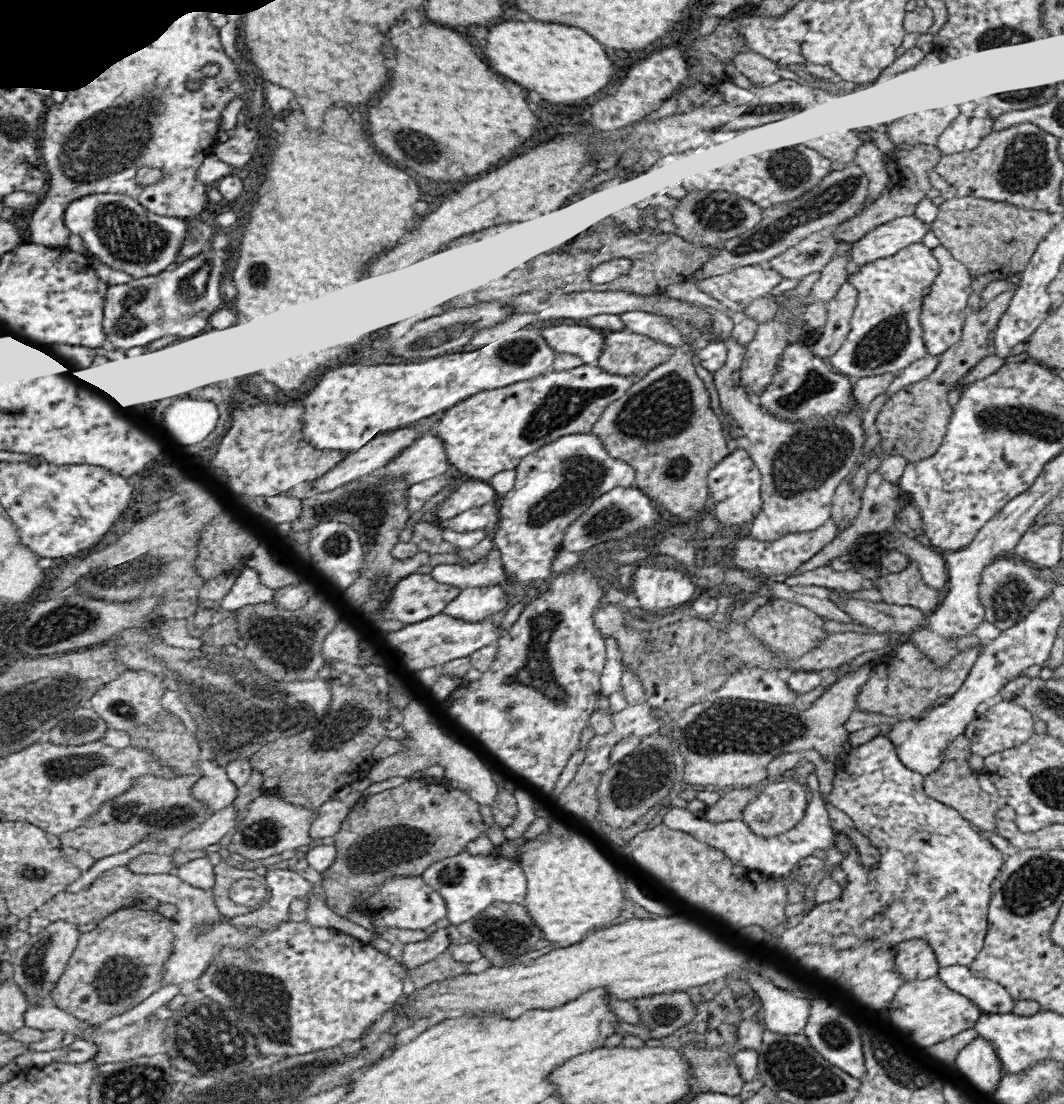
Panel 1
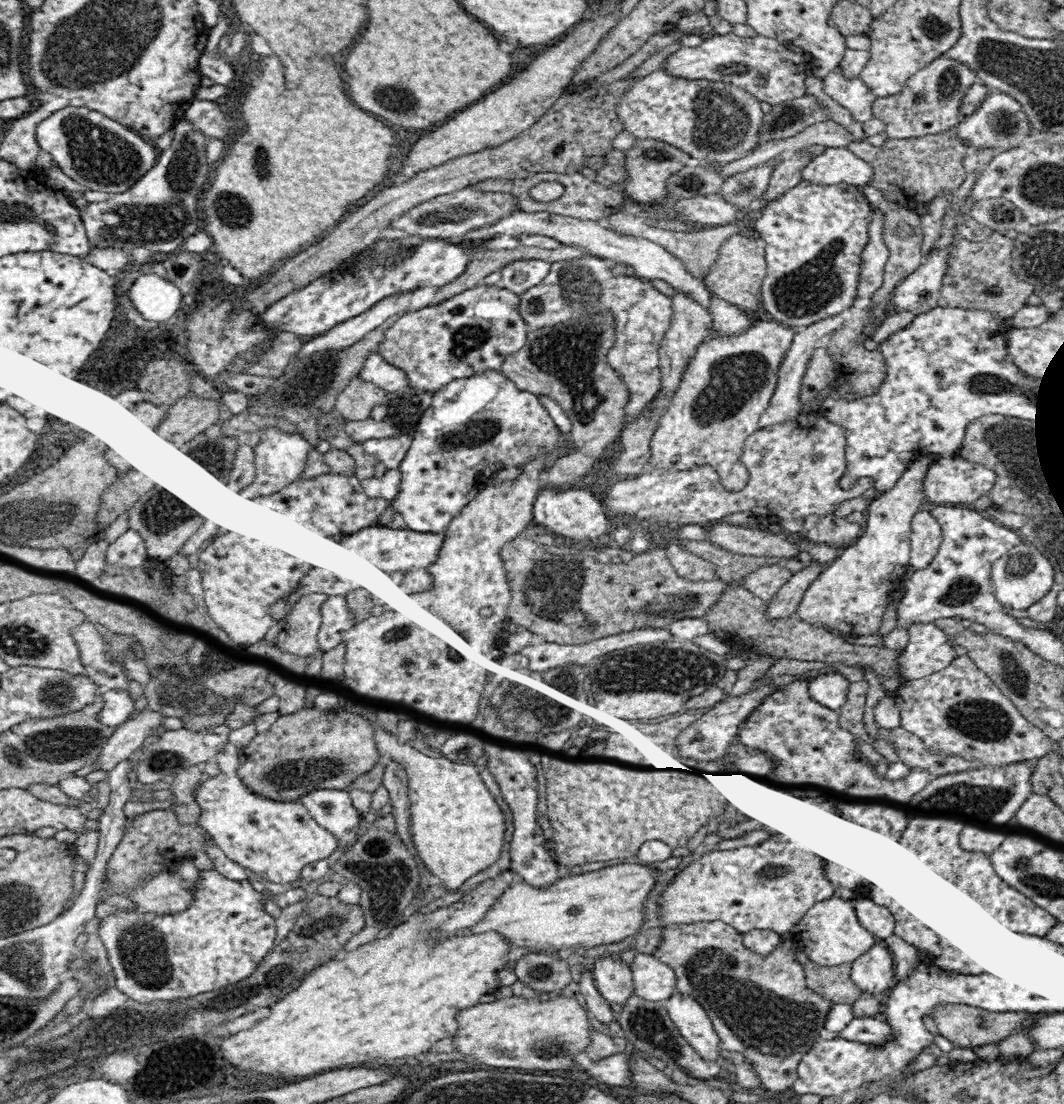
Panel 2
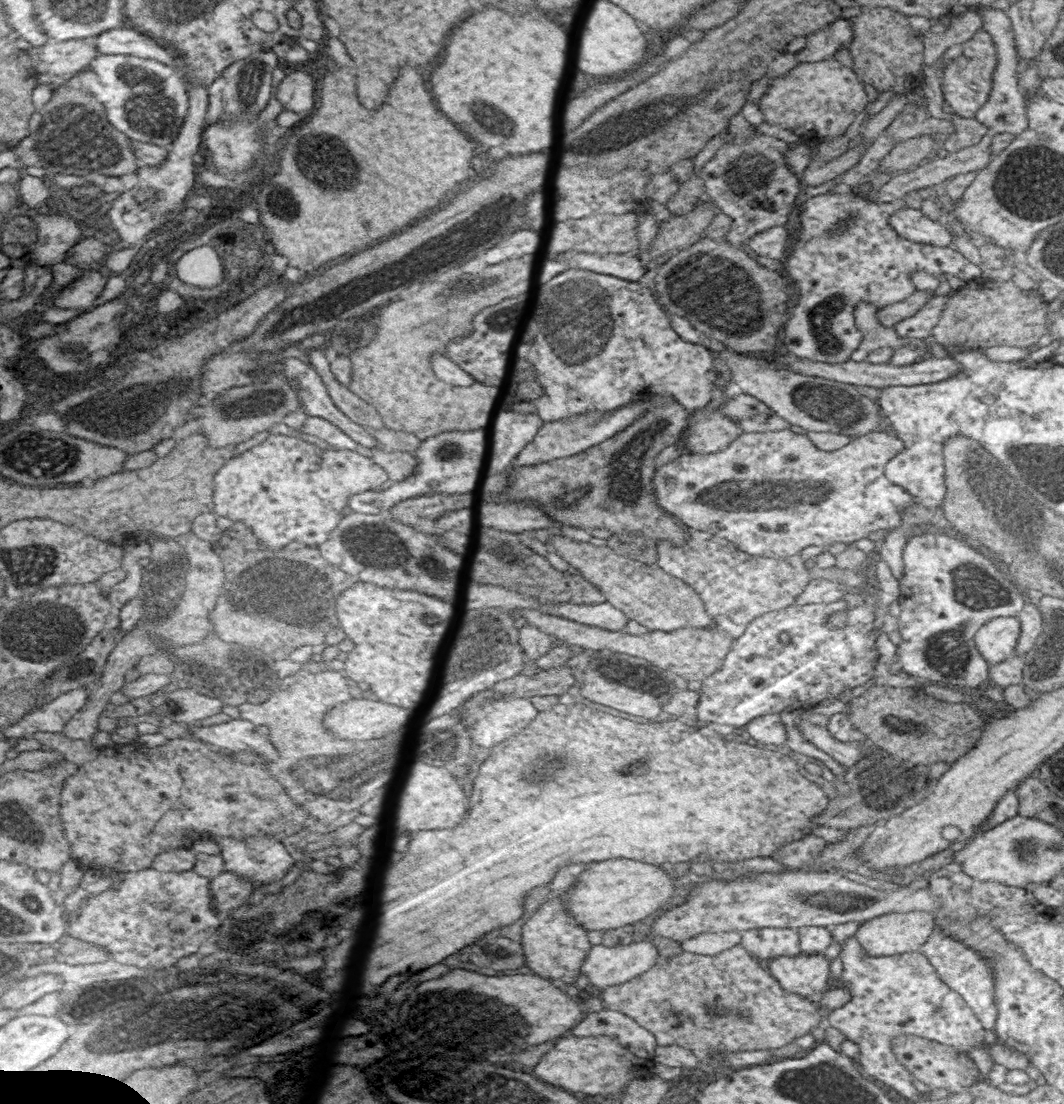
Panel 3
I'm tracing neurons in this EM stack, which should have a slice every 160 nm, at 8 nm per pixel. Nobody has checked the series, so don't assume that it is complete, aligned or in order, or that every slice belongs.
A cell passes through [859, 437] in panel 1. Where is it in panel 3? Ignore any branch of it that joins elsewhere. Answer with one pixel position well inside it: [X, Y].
[711, 432]

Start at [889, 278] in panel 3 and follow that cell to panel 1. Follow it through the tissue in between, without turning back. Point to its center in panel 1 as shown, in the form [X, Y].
[885, 339]

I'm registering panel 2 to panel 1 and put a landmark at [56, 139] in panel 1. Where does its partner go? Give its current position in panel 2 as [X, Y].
[18, 49]

